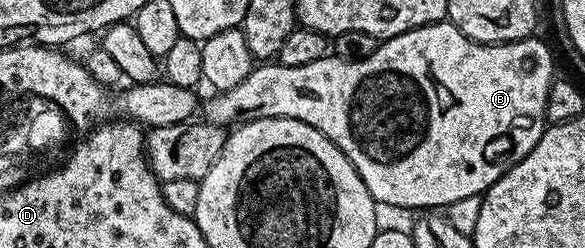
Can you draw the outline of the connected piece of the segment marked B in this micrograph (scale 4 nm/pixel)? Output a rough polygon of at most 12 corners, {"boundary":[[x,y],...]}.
{"boundary":[[449,21],[255,65],[205,121],[300,120],[375,203],[485,194],[538,143],[553,52]]}

